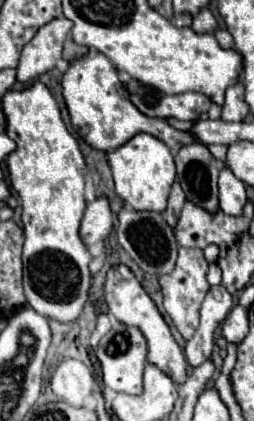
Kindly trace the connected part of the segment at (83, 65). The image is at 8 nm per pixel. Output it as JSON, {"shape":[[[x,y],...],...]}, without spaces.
{"shape":[[[90,53],[82,59],[76,59],[70,63],[70,69],[62,77],[62,93],[66,107],[70,111],[70,121],[74,131],[90,143],[94,149],[108,151],[118,149],[120,145],[128,143],[138,133],[150,133],[164,141],[172,151],[178,151],[184,145],[196,143],[196,137],[188,131],[178,131],[168,125],[166,119],[154,119],[144,113],[140,113],[124,87],[124,83],[118,77],[118,71],[114,65],[110,65],[110,59],[102,53]]]}

